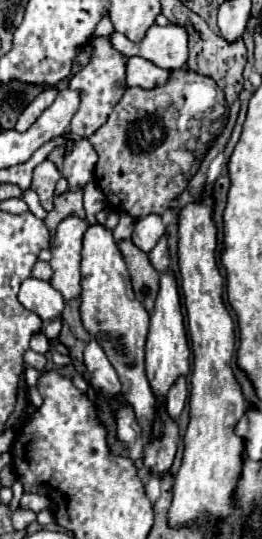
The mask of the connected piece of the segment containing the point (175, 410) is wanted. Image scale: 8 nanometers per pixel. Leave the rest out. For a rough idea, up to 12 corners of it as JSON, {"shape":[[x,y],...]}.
{"shape":[[179,376],[167,394],[171,418],[181,414],[187,400],[187,380]]}

